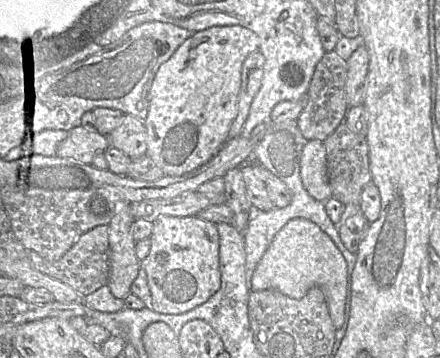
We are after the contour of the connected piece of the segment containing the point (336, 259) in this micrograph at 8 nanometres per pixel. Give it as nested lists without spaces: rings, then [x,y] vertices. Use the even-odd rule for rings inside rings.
[[[295,218],[275,235],[262,256],[252,275],[251,291],[277,290],[290,298],[301,299],[313,287],[323,290],[333,325],[340,329],[345,319],[347,262],[318,225],[304,218]]]

